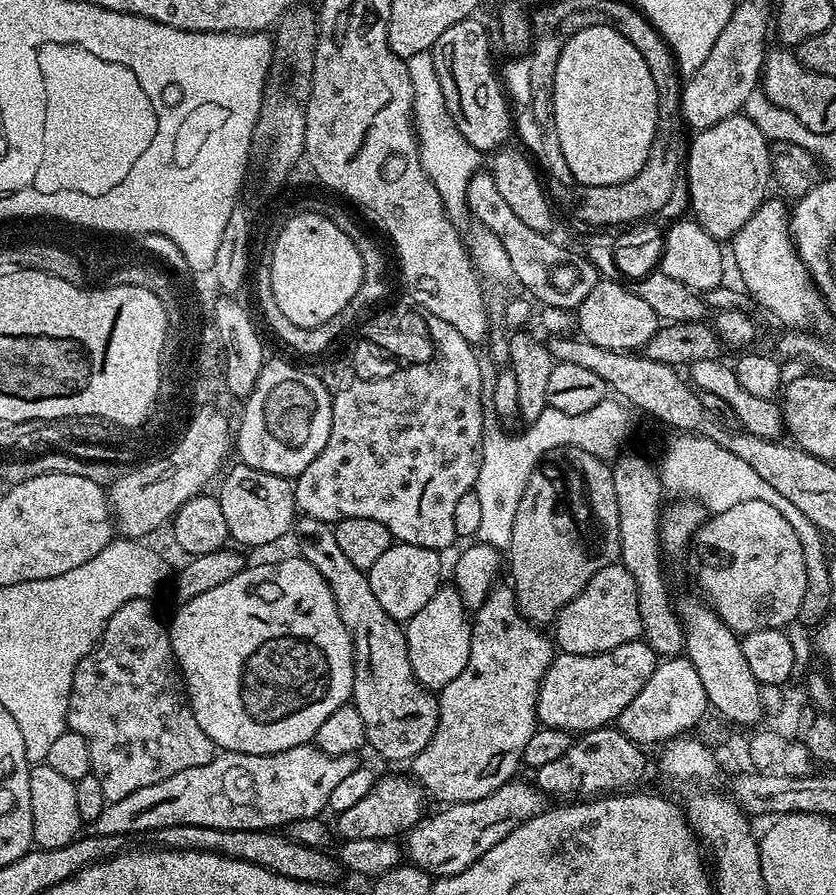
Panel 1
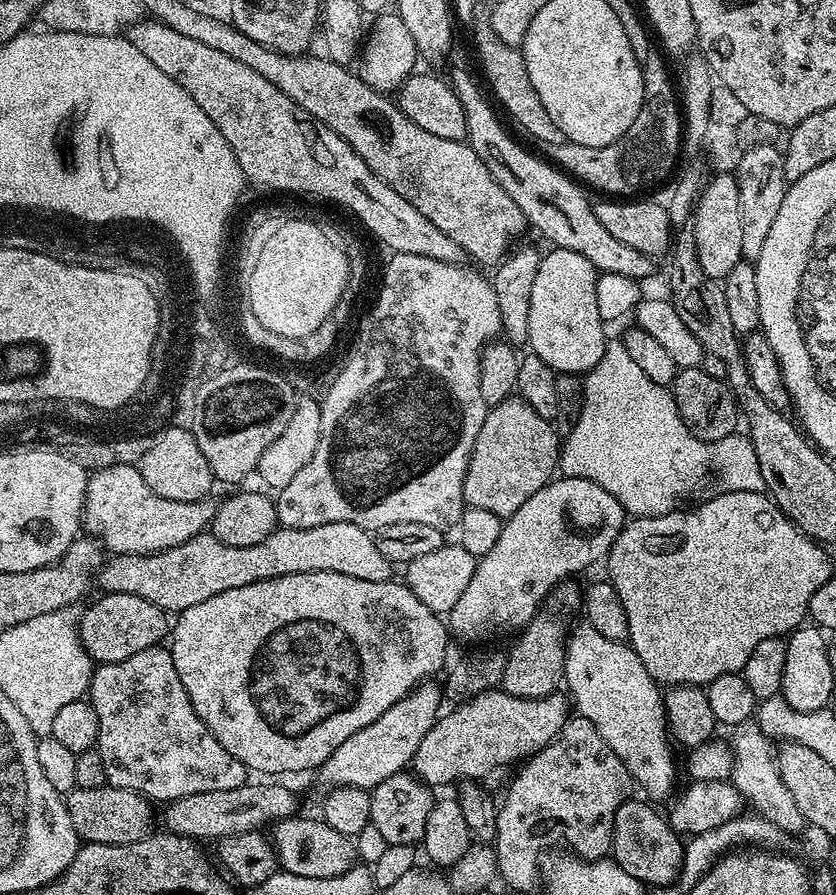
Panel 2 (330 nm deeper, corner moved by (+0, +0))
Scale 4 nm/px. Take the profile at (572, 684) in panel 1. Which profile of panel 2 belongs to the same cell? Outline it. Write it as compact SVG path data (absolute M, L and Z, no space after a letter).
M493 690L471 696L470 699L457 703L455 707L453 712L445 711L437 719L436 724L430 726L430 730L426 730L426 738L422 738L422 743L418 746L410 765L411 771L419 779L436 790L443 784L455 785L465 780L479 781L484 778L480 776L488 776L507 764L519 765L529 756L542 751L562 730L570 715L570 700L564 694L542 698L518 698L503 690Z

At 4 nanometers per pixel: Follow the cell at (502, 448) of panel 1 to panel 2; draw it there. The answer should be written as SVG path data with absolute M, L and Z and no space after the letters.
M609 339L605 346L605 353L602 354L601 360L594 365L583 377L584 381L584 409L582 414L576 417L576 423L563 437L562 447L560 450L559 471L570 478L586 478L590 482L598 482L598 486L602 486L602 490L606 490L610 494L614 494L614 498L618 498L618 502L624 508L625 513L629 517L639 518L641 516L661 516L667 512L677 511L679 502L683 496L688 496L700 483L704 480L704 475L713 468L716 471L716 480L719 486L726 492L764 492L764 479L762 478L762 466L758 466L758 457L754 452L754 446L747 435L733 434L715 441L715 443L707 440L699 440L694 438L694 434L690 434L690 430L686 430L686 422L682 422L682 414L678 414L678 406L674 402L671 391L665 385L658 382L650 382L650 378L646 378L646 373L638 367L638 362L634 362L634 358L630 358L630 354L626 354L626 346L619 339Z

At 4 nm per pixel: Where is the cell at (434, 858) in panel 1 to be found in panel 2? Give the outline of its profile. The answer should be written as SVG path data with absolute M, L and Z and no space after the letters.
M249 782L238 786L234 790L206 790L206 794L186 794L186 798L178 798L167 805L164 812L163 827L167 831L179 836L189 836L197 842L215 842L222 836L233 836L243 832L254 832L267 829L277 820L285 820L287 816L297 815L296 796L284 784L280 782L268 782L272 784L255 784Z

